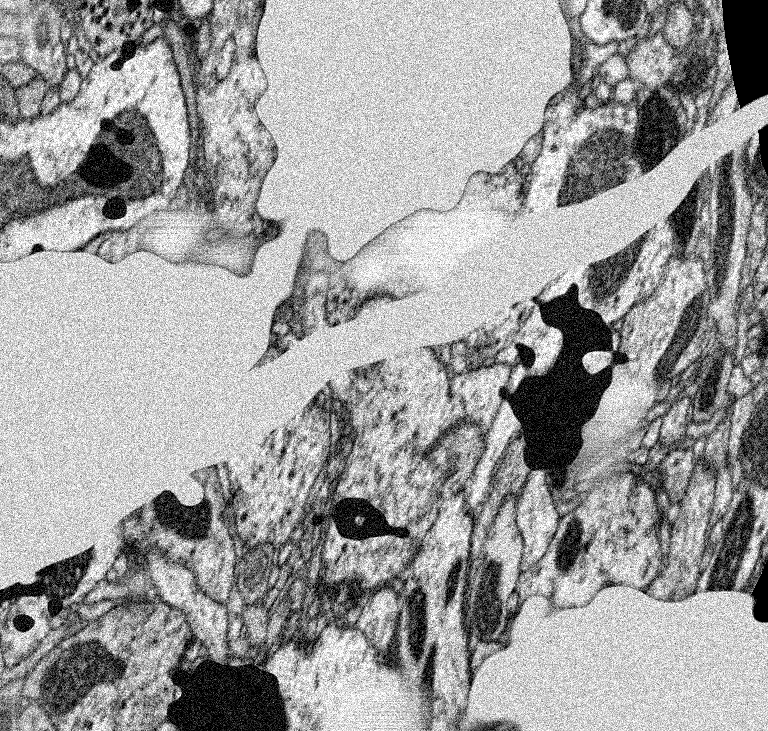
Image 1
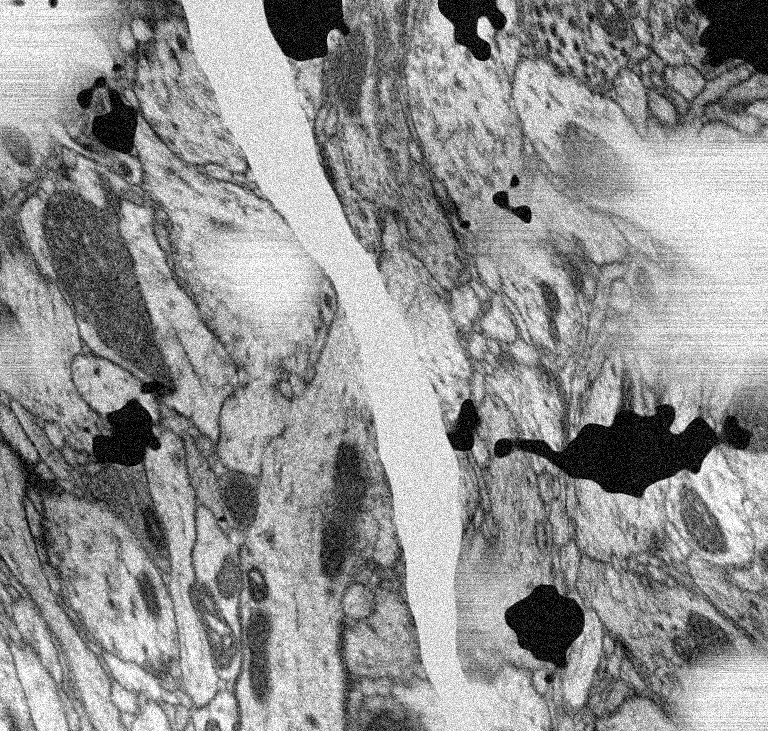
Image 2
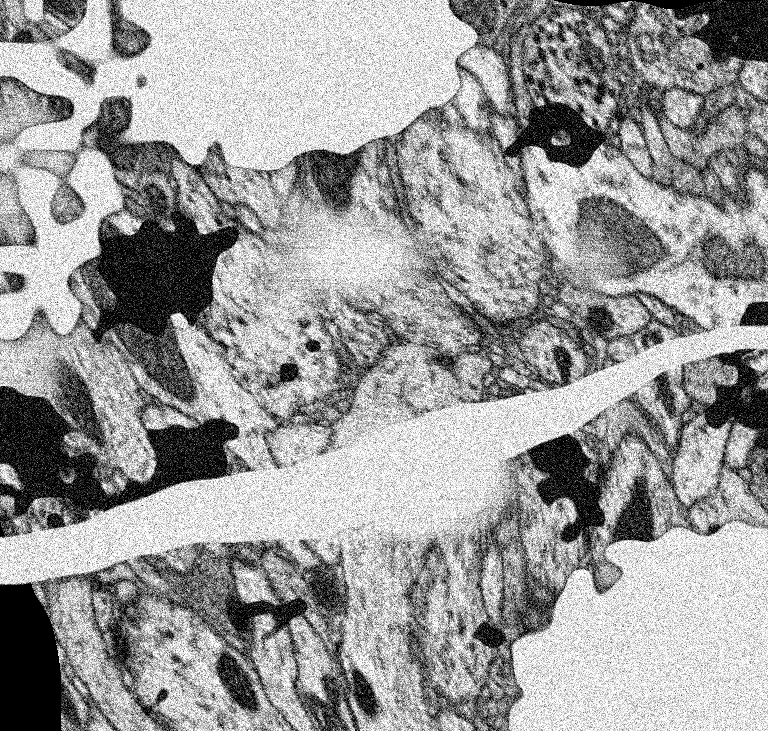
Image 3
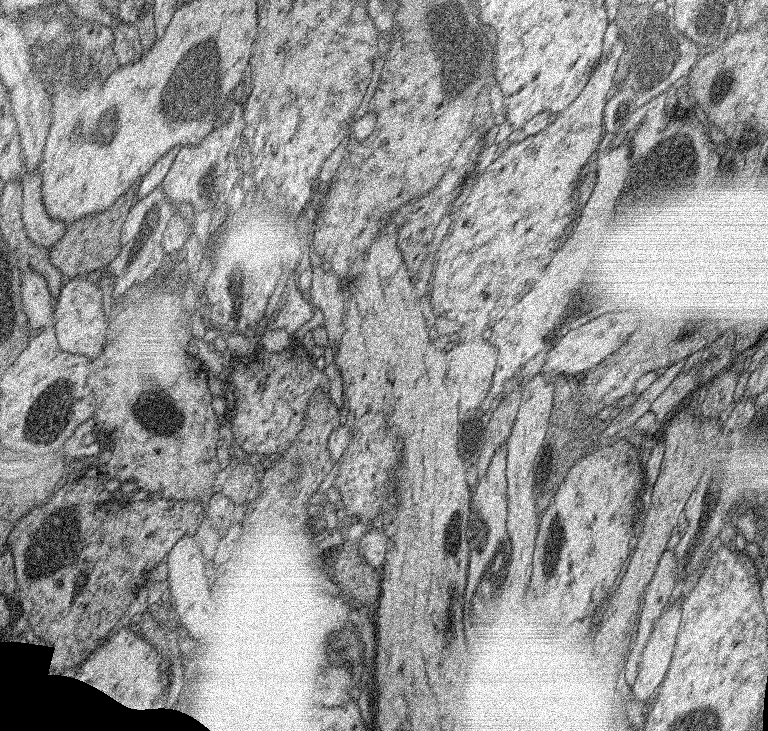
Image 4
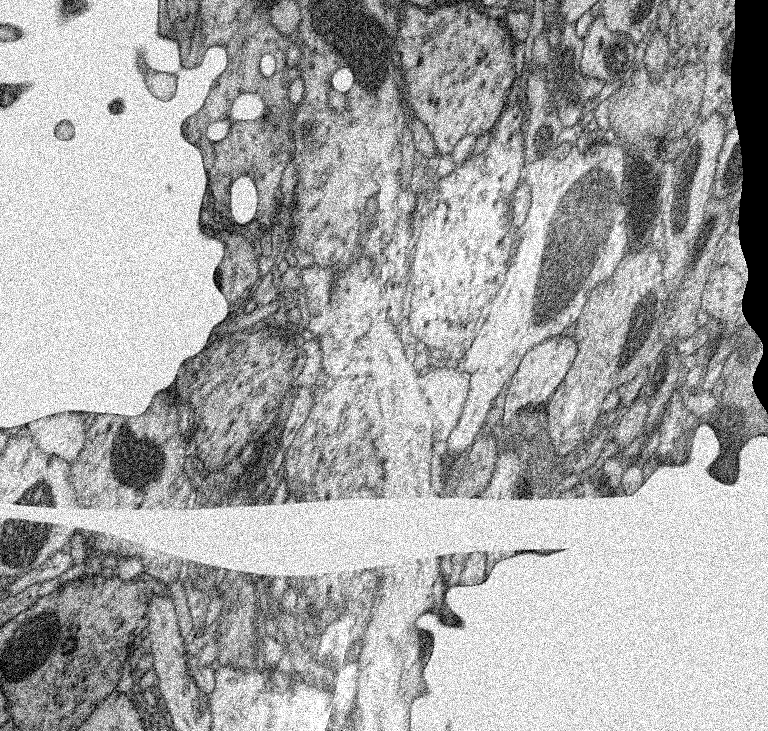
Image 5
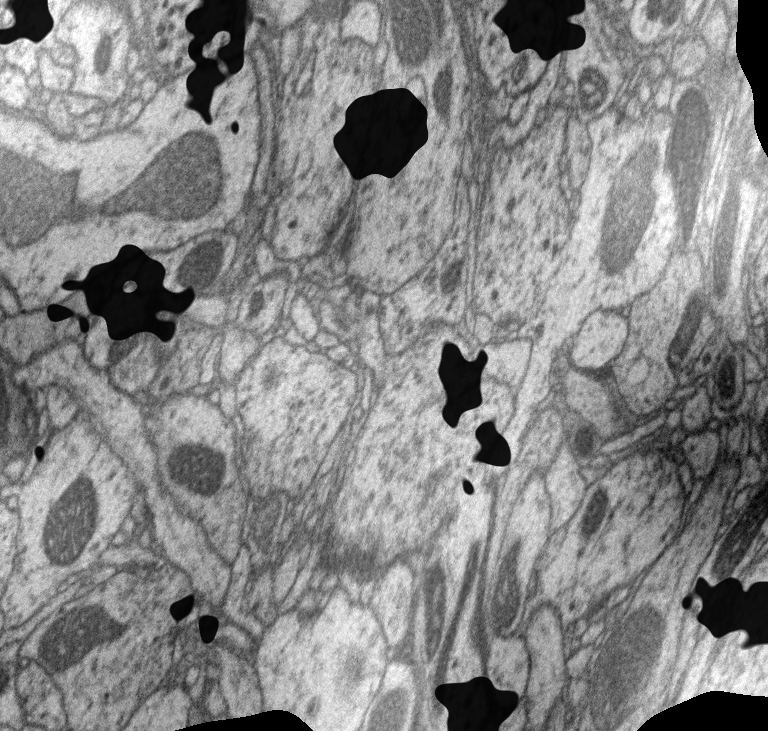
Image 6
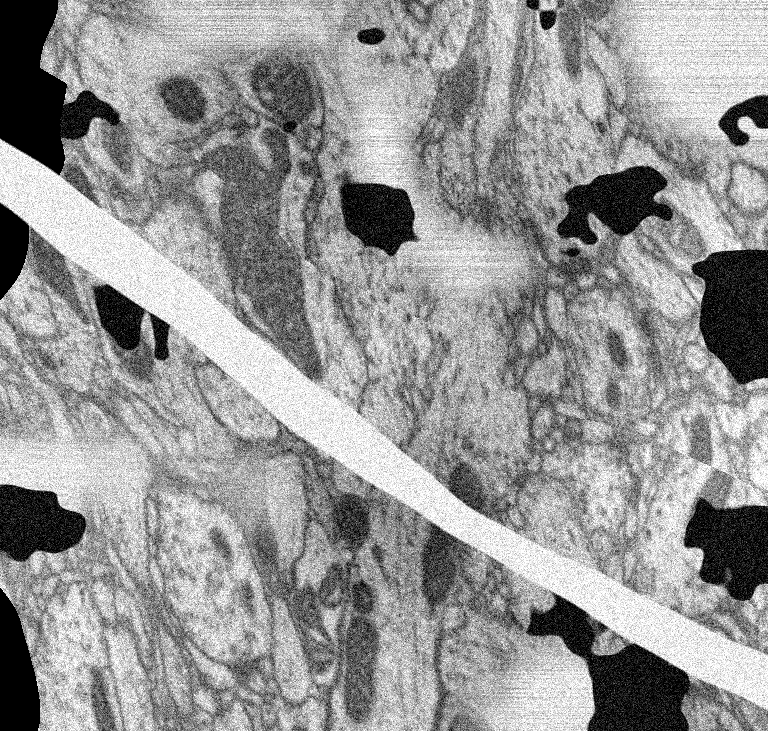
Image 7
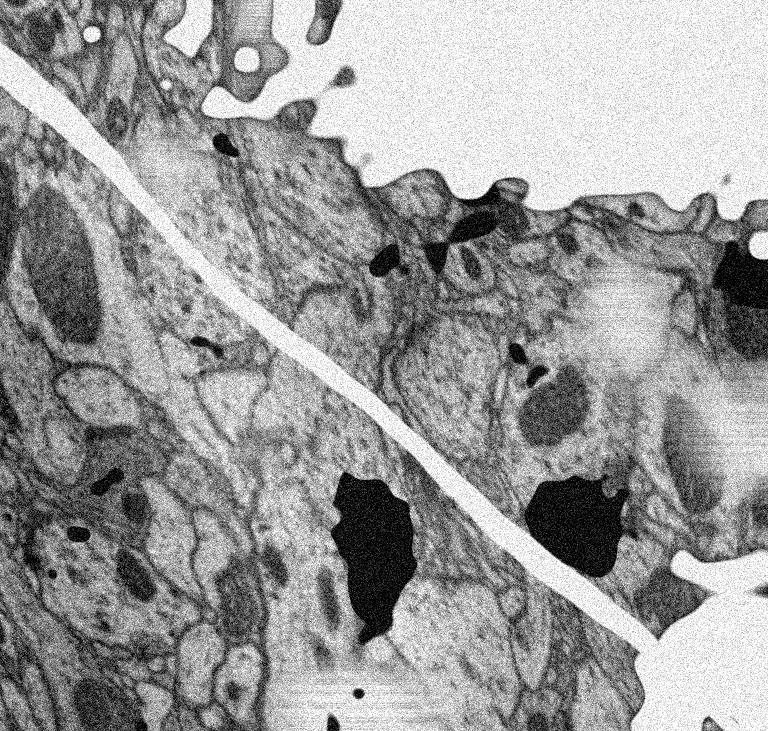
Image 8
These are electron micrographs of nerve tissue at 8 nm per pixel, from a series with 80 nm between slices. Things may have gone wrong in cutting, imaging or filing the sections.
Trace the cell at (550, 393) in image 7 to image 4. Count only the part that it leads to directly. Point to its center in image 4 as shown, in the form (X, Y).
(297, 312)

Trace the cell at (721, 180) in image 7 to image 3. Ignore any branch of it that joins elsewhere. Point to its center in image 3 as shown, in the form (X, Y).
(632, 142)

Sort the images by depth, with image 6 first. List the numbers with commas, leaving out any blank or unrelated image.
6, 1, 8, 5, 3, 4, 2, 7

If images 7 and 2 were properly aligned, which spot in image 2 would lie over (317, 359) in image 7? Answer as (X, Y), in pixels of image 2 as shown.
(175, 380)

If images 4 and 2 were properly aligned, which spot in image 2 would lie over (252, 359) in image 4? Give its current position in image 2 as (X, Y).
(542, 368)

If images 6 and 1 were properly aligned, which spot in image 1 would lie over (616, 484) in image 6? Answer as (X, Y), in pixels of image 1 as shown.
(593, 512)

